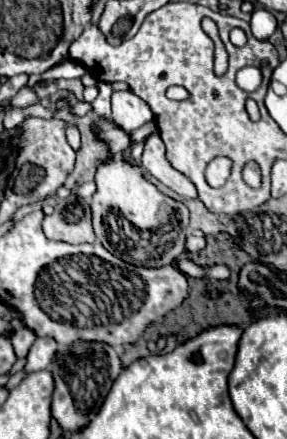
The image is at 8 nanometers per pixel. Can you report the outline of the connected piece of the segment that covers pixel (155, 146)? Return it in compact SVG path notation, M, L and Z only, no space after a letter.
M159 135L147 137L145 141L145 151L141 157L141 165L163 185L167 185L171 191L179 193L181 197L191 197L197 199L197 189L195 185L183 175L179 173L167 159L165 155L165 145L161 141Z

